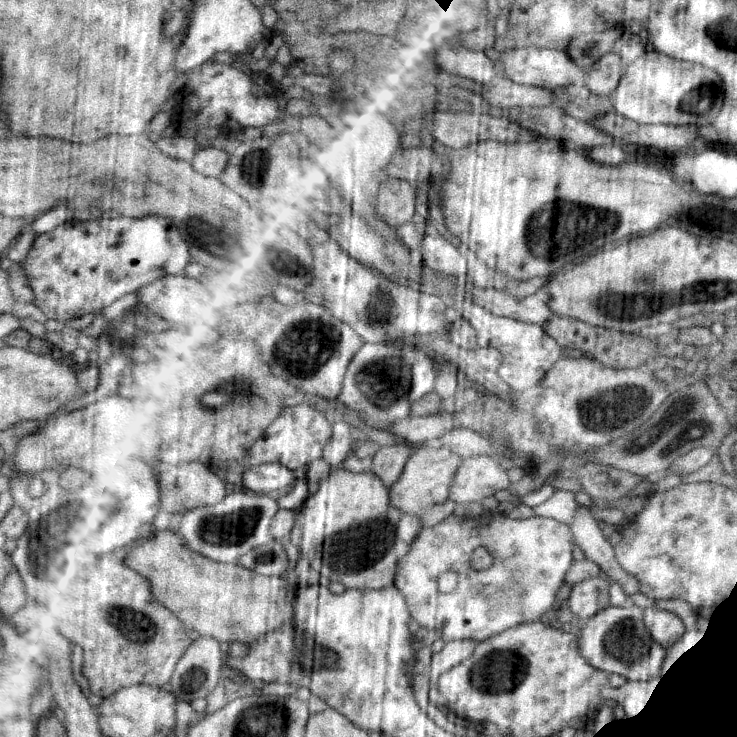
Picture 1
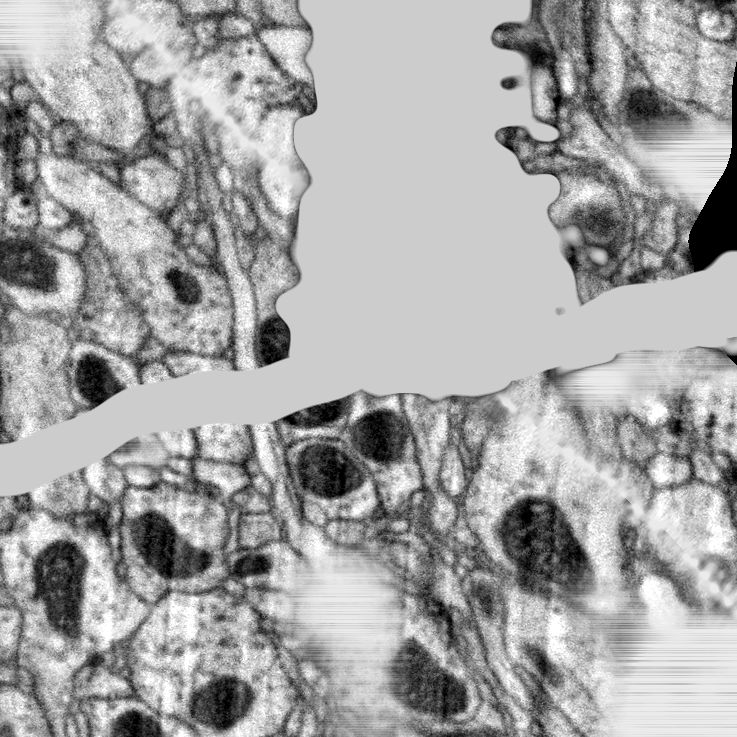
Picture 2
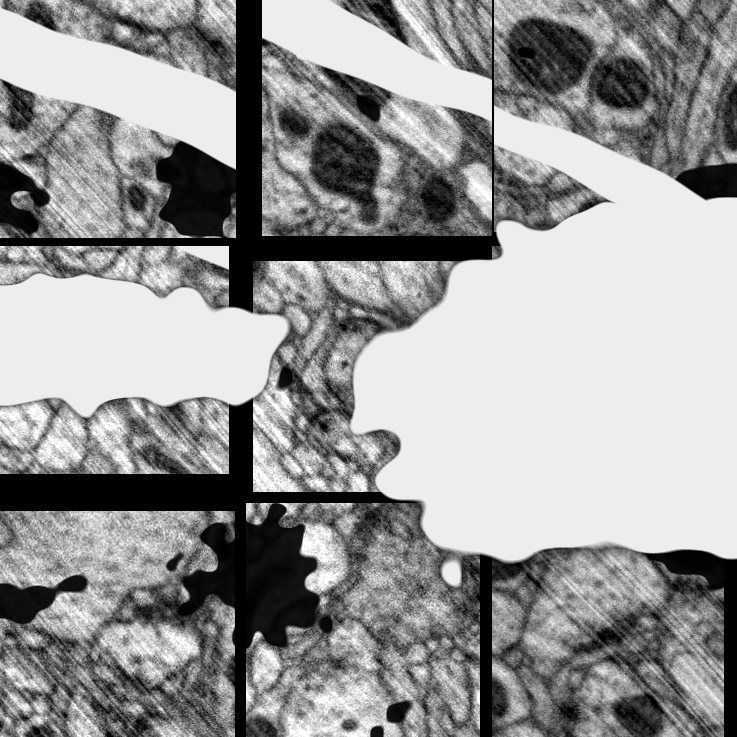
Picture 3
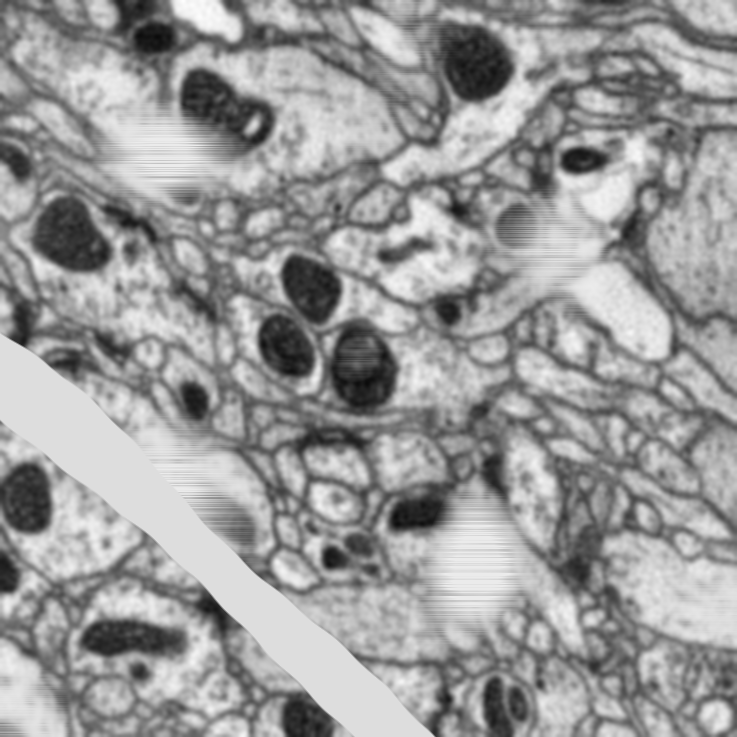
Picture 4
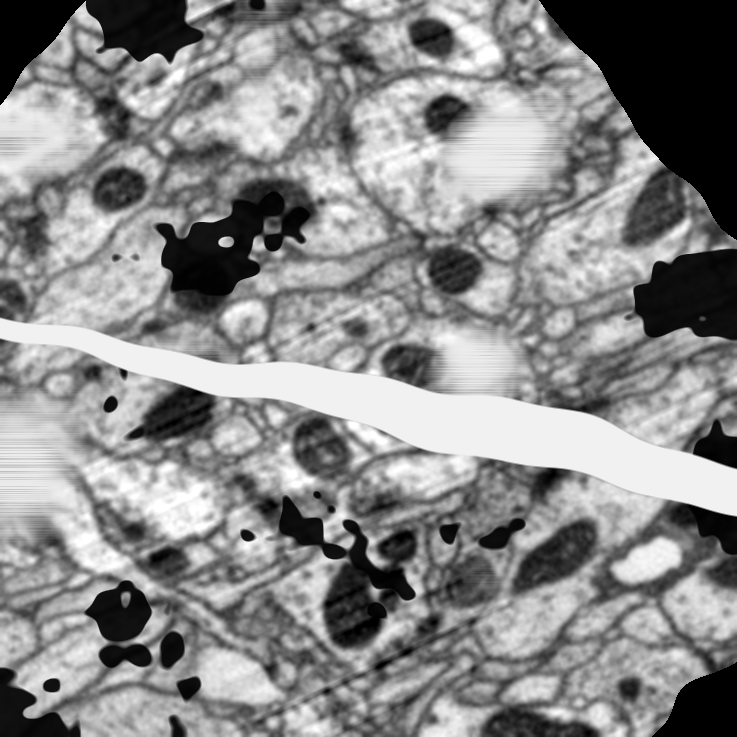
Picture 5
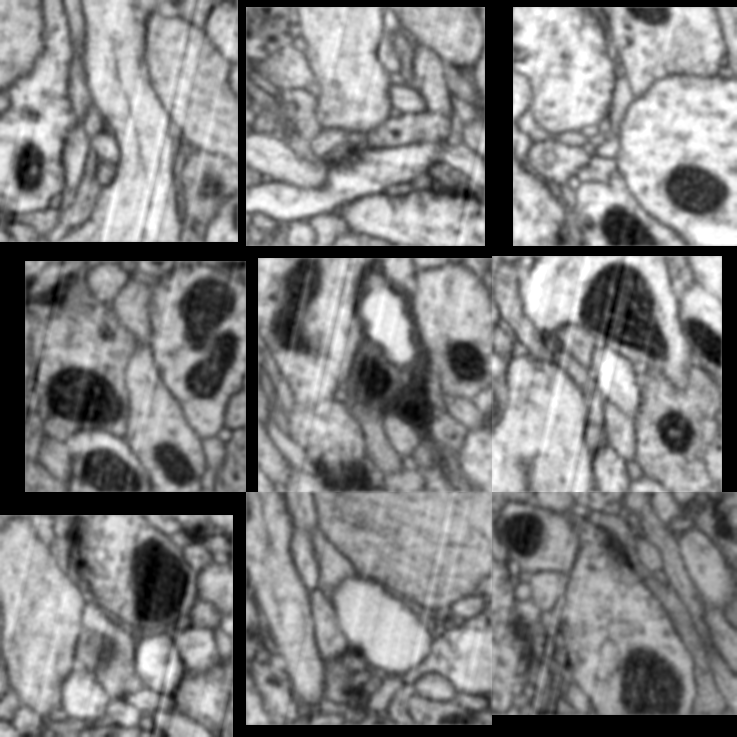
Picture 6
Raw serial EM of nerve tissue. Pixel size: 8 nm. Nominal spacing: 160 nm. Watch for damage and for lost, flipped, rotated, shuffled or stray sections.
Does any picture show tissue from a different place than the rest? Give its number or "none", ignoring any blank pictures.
none

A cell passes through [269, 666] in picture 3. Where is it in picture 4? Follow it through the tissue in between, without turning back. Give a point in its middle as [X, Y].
[263, 222]

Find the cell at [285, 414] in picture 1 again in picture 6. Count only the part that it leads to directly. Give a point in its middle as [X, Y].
[198, 647]

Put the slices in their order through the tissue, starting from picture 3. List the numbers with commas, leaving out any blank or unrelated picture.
3, 1, 2, 4, 6, 5

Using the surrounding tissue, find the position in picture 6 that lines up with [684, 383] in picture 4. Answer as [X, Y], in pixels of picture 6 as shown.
[309, 556]

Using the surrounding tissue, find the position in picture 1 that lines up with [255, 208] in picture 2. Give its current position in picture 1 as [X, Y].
[162, 326]

